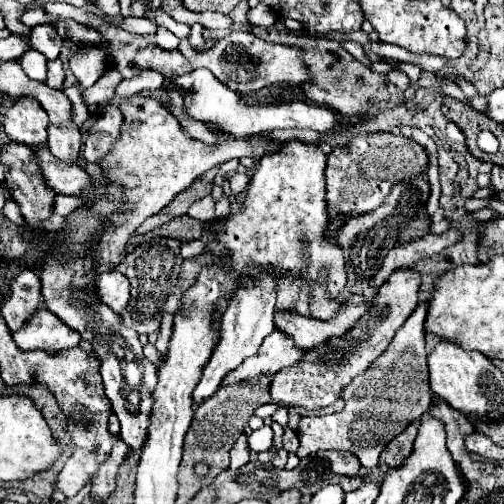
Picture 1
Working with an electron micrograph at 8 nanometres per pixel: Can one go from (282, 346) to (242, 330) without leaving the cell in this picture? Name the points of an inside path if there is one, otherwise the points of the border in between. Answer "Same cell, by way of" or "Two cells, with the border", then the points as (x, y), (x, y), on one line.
Two cells, with the border (222, 381), (228, 373), (237, 369), (248, 357), (253, 357), (258, 352), (258, 347), (262, 344), (262, 341), (277, 328)

